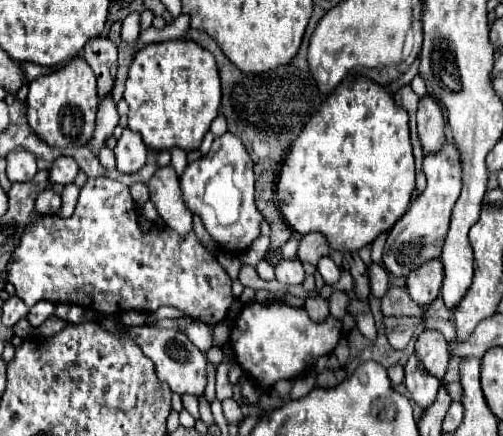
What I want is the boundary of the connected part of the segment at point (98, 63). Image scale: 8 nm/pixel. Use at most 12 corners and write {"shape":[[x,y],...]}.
{"shape":[[93,38],[83,58],[97,76],[99,102],[113,90],[117,48],[109,38]]}

